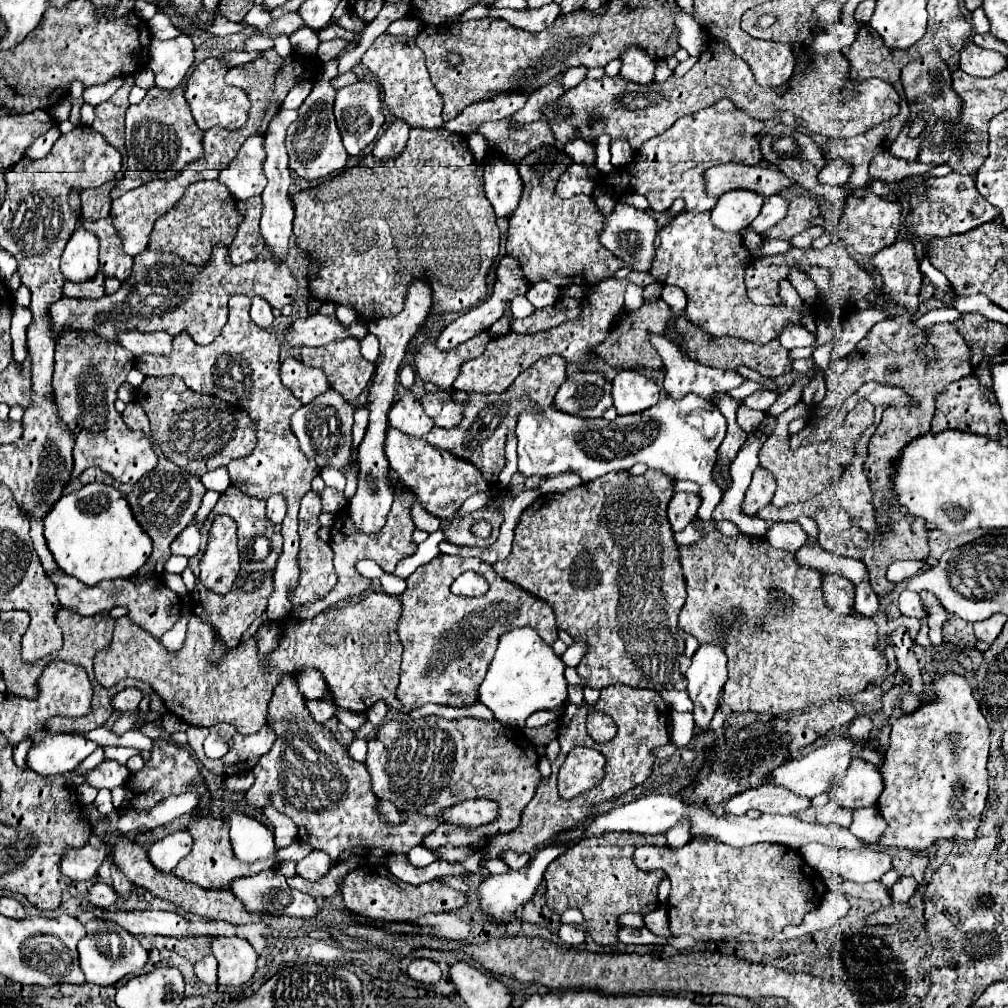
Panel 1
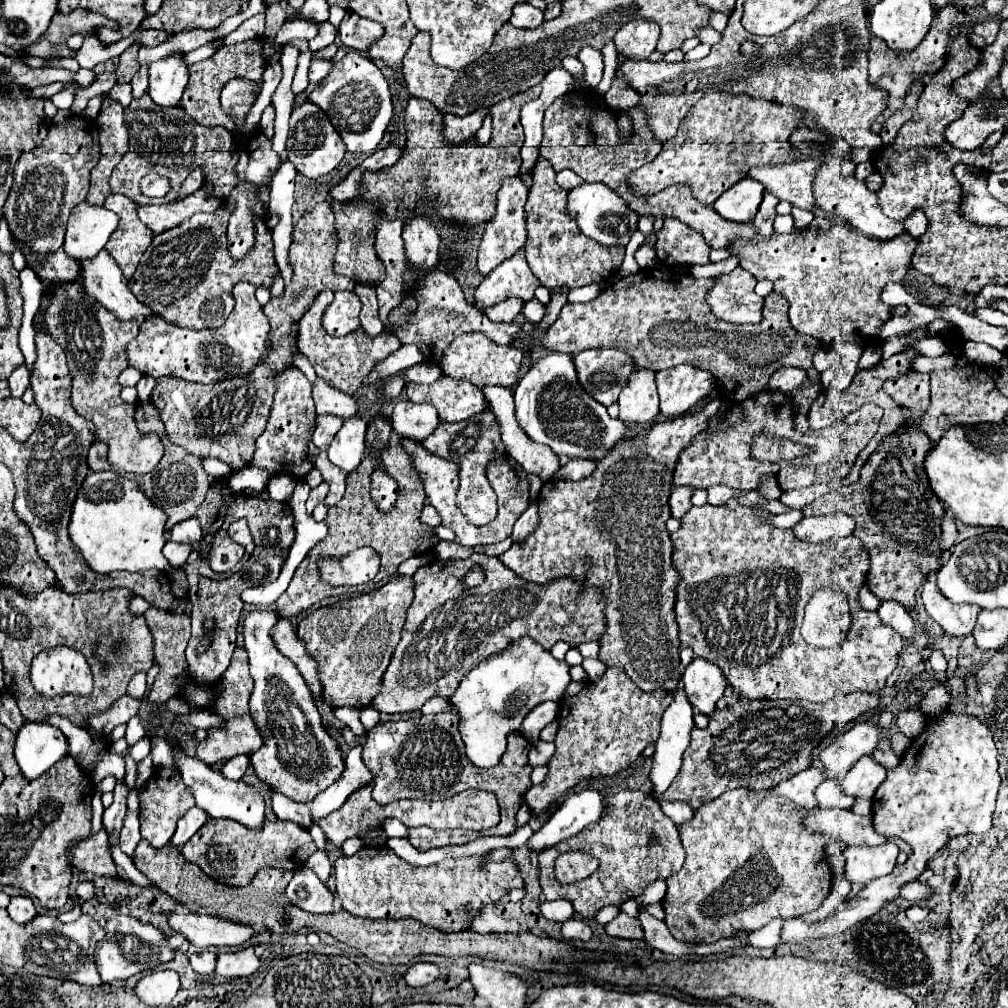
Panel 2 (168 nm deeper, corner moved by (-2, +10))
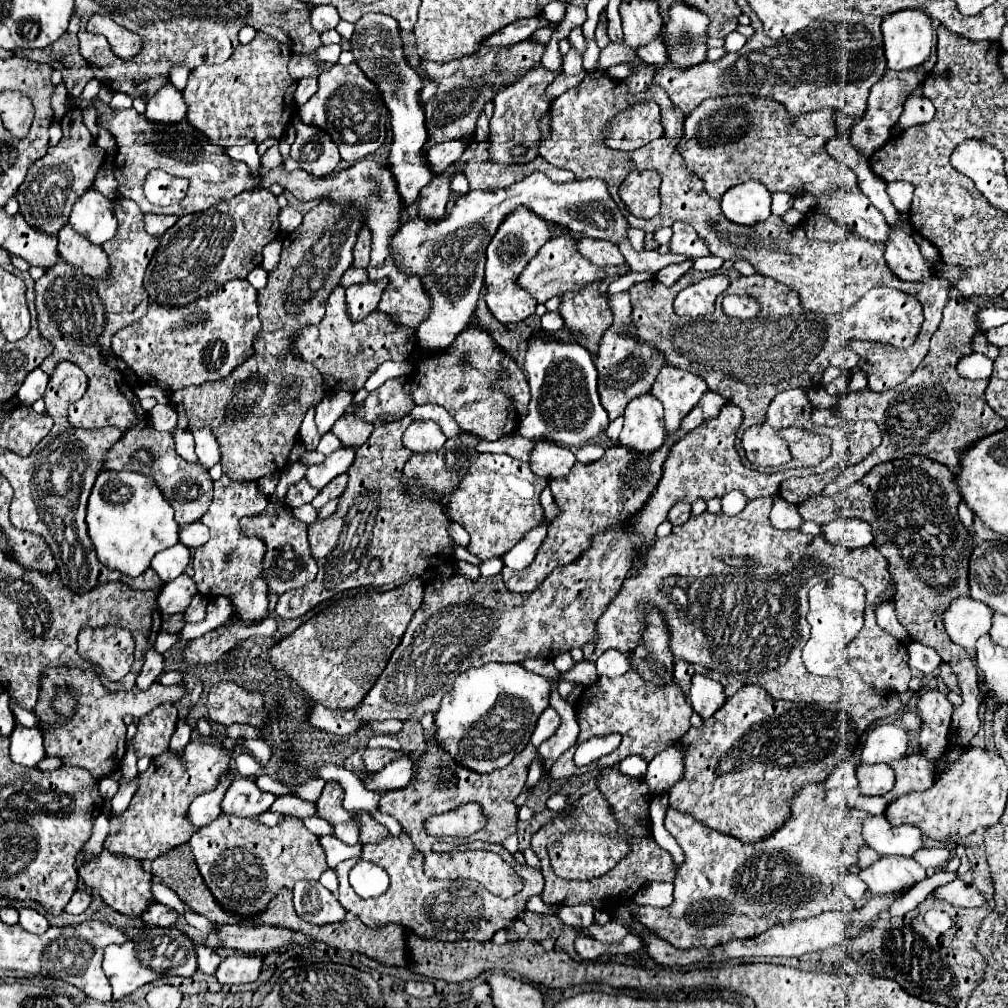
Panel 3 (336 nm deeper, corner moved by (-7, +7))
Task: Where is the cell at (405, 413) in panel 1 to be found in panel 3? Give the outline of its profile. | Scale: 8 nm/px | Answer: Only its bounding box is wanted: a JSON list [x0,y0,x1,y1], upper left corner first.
[403,421,447,453]

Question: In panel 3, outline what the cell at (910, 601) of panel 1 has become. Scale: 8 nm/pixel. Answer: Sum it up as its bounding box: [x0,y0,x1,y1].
[943,599,993,651]

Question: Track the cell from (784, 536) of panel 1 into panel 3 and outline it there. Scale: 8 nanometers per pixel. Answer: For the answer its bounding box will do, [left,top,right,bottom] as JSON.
[823,519,873,549]

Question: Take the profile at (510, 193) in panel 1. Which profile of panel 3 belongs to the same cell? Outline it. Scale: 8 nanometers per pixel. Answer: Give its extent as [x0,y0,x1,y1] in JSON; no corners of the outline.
[485,207,551,325]

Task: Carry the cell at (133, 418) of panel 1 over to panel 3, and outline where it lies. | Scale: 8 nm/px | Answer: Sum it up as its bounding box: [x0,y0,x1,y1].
[105,421,213,527]

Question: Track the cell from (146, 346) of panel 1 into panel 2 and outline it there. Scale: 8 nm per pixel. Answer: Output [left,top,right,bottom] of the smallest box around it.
[82,250,152,324]

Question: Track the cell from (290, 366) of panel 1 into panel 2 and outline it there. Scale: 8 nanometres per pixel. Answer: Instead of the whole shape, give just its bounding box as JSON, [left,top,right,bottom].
[312,378,356,420]

